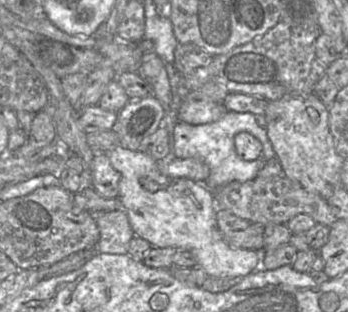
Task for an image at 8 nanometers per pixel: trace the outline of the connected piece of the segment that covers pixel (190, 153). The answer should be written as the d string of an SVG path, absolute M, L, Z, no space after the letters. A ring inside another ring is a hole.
M227 110L219 120L201 125L178 122L172 132L172 141L175 157L179 159L196 158L208 165L210 173L202 184L213 192L232 181L245 182L256 178L266 160L276 157L265 126L260 124L255 115L248 112ZM243 131L252 134L262 143L262 155L257 160L245 161L236 152L234 137Z

